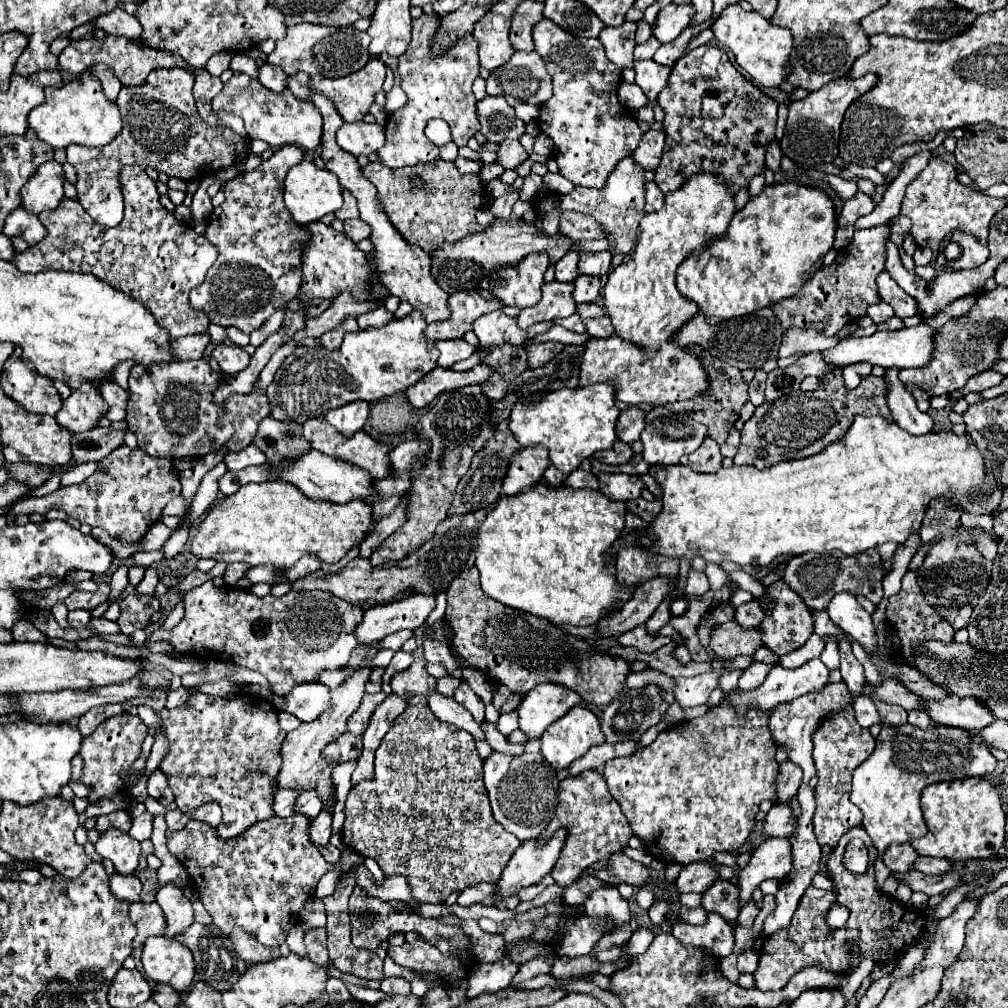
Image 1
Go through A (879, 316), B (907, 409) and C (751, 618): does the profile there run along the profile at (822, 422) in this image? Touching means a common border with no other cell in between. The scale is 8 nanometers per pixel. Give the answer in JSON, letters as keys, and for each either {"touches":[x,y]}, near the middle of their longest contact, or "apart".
{"A":"apart","B":{"touches":[886,397]},"C":"apart"}

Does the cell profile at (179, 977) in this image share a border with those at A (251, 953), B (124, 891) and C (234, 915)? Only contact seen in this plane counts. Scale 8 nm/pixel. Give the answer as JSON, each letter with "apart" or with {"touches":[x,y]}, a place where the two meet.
{"A":"apart","B":"apart","C":"apart"}

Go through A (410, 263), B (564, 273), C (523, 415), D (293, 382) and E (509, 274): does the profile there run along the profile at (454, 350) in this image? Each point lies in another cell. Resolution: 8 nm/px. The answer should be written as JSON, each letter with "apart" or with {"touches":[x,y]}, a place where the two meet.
{"A":"apart","B":"apart","C":"apart","D":{"touches":[438,352]},"E":"apart"}

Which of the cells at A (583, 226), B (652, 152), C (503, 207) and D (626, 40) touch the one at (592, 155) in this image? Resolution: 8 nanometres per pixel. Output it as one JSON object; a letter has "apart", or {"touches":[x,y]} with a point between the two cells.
{"A":"apart","B":{"touches":[637,144]},"C":"apart","D":{"touches":[606,54]}}

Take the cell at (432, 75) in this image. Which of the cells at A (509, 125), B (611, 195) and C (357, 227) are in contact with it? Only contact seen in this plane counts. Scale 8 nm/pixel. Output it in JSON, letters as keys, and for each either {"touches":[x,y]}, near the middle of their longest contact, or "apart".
{"A":{"touches":[477,116]},"B":"apart","C":"apart"}

